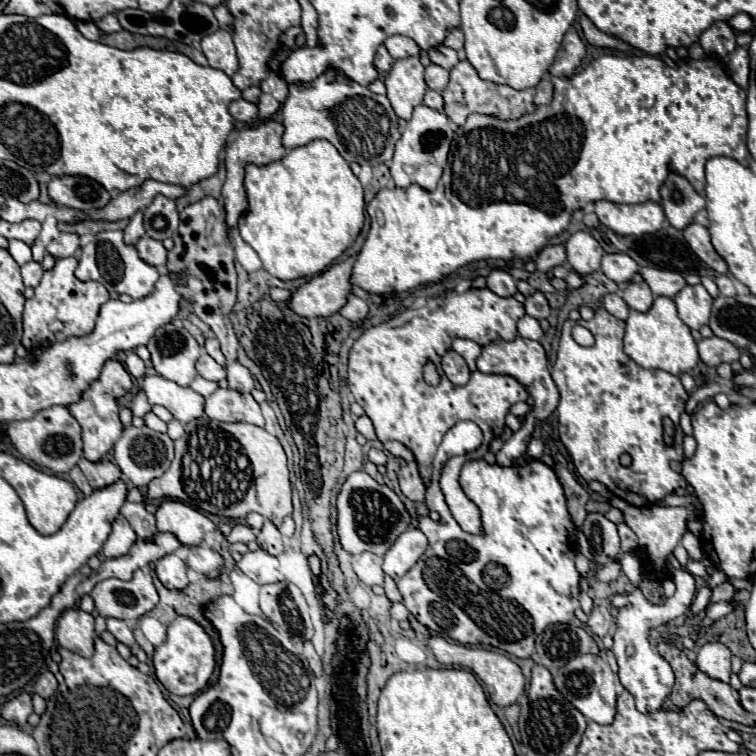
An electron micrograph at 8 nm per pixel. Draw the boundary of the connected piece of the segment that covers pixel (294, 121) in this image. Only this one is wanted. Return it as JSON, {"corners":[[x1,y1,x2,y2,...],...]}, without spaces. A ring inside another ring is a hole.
{"corners":[[331,69,315,83,289,85,289,95,281,105,281,123,285,127,281,143,285,149,293,149,313,139,325,139,345,161,375,167,393,157,395,143,399,141,397,121,385,95,375,95,347,75],[329,75,335,77,335,81,329,81]]}

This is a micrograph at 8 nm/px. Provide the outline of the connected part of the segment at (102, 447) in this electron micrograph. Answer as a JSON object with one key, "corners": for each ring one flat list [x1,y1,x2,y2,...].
{"corners":[[117,361,107,363,107,367,103,367,103,375,91,383,91,387,83,393,83,399,79,403,75,403,75,407,69,407,69,411,75,415,75,419,79,419,79,425,83,429,83,451,85,451,85,459,89,461,101,461,115,445,115,441,121,437,123,433,123,423,119,421,119,403,117,399,121,395,125,395,131,387,131,377,125,371,125,367]]}

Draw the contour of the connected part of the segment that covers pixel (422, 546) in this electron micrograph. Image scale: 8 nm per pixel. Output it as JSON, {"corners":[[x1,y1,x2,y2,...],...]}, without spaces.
{"corners":[[407,529,403,535,399,535,393,547,385,553,383,571,397,581,419,561,425,549,427,549,427,537,423,535,423,531]]}

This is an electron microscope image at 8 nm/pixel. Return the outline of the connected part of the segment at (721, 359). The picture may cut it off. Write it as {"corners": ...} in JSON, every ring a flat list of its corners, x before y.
{"corners":[[709,337,709,339,701,339,697,343,699,349,699,357,707,367,717,367,721,363,733,363,739,359,739,349,719,337]]}

